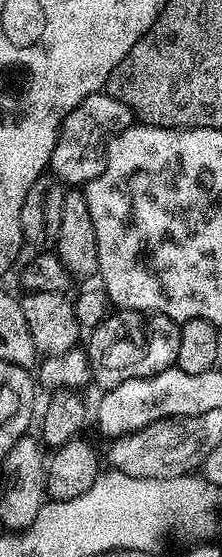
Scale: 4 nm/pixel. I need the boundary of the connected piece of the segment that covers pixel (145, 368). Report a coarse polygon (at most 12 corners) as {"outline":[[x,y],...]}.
{"outline":[[117,309],[85,343],[106,391],[175,364],[180,324]]}

